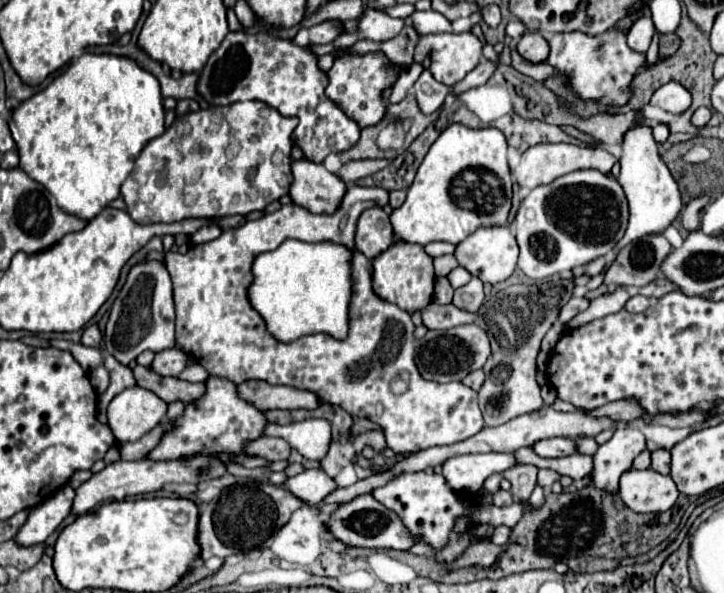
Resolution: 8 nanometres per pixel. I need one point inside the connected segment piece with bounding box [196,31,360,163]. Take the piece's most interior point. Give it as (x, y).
(284, 75)

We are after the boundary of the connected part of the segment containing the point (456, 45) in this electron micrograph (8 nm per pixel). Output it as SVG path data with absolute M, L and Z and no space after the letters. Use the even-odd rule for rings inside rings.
M466 31L460 35L456 35L456 33L424 35L416 47L414 61L422 63L422 57L430 59L430 73L434 75L436 81L440 81L444 85L454 85L454 83L462 81L466 77L466 73L470 73L478 65L480 57L482 57L482 41L472 31Z

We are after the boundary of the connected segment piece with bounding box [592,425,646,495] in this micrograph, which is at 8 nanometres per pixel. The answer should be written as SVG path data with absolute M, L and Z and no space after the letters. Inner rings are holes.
M620 425L612 439L604 445L600 445L600 449L594 453L594 471L592 471L592 485L610 493L618 493L618 479L624 471L632 469L632 461L638 453L642 453L646 449L646 439L642 435L642 431L636 425Z

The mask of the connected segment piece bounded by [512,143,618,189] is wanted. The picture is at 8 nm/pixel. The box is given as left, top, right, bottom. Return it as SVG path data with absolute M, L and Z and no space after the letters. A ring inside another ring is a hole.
M556 143L556 145L534 145L530 149L524 151L522 155L522 161L516 169L512 169L512 175L514 175L514 181L520 185L520 187L526 187L526 189L534 189L538 185L546 185L570 171L578 171L578 169L598 169L602 173L610 173L612 165L616 163L618 159L608 153L606 149L582 149L578 145L570 145L570 143Z

